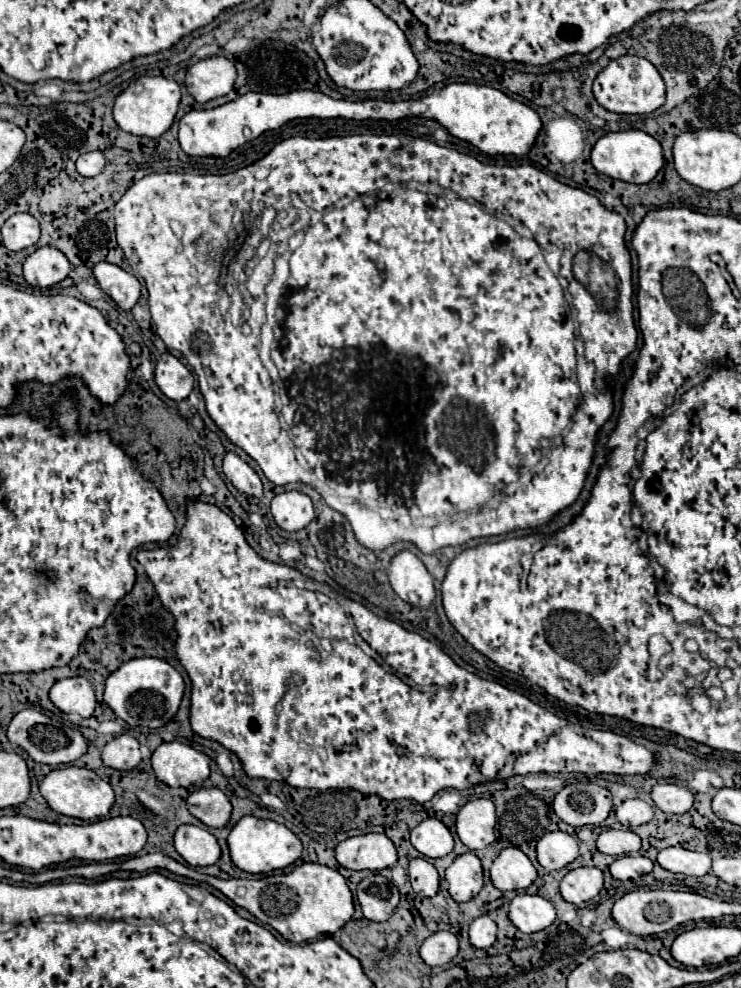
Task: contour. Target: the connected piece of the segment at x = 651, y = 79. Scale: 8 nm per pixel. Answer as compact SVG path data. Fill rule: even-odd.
M620 56L612 60L594 78L592 92L600 106L620 114L650 114L656 108L660 108L666 100L662 76L646 58L640 58L640 56Z

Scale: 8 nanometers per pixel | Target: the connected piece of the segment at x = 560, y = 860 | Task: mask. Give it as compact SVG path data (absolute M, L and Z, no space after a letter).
M548 832L540 838L536 856L546 870L560 870L578 858L578 842L566 832Z

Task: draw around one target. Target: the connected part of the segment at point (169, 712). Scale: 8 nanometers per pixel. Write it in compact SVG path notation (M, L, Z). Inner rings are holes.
M134 658L124 662L106 680L104 702L130 726L160 728L166 726L180 708L184 698L184 678L180 672L160 658Z

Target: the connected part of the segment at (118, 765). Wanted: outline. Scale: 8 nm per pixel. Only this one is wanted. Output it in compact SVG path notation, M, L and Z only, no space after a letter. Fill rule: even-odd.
M122 734L110 740L102 748L102 760L106 766L116 770L132 770L140 764L140 744L134 736Z

